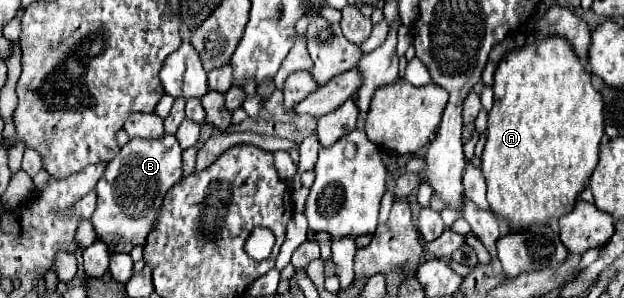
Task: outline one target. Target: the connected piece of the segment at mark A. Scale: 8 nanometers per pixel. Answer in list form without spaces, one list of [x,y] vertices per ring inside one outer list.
[[[560,36],[528,38],[522,48],[506,52],[500,60],[492,88],[494,106],[488,112],[488,134],[482,154],[490,210],[500,218],[508,218],[512,230],[568,214],[598,164],[598,146],[604,134],[602,96],[592,88],[590,74],[576,58],[572,44]]]

